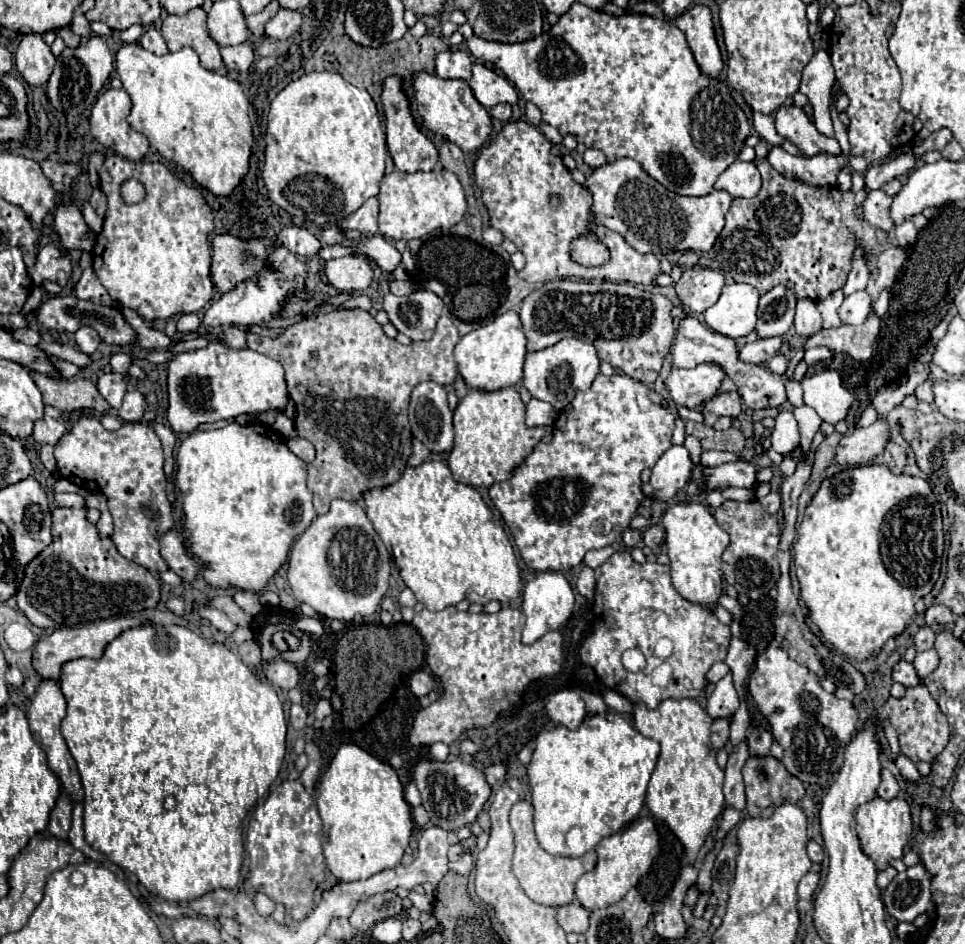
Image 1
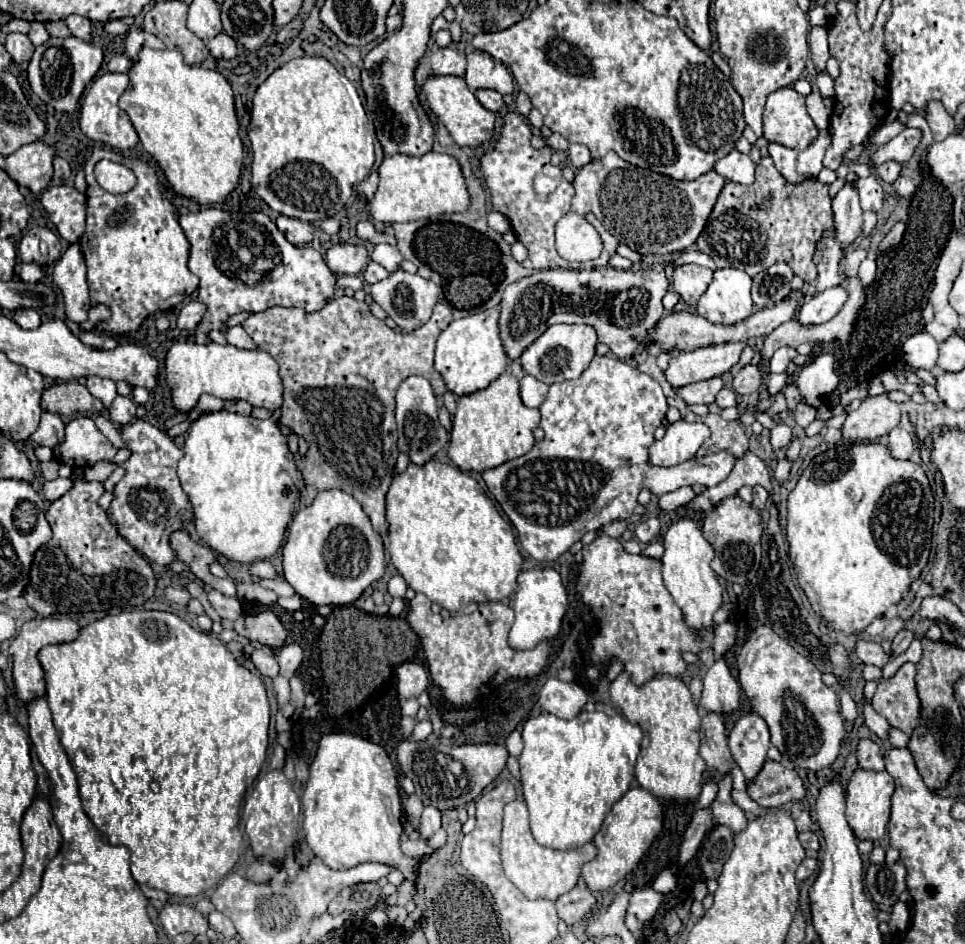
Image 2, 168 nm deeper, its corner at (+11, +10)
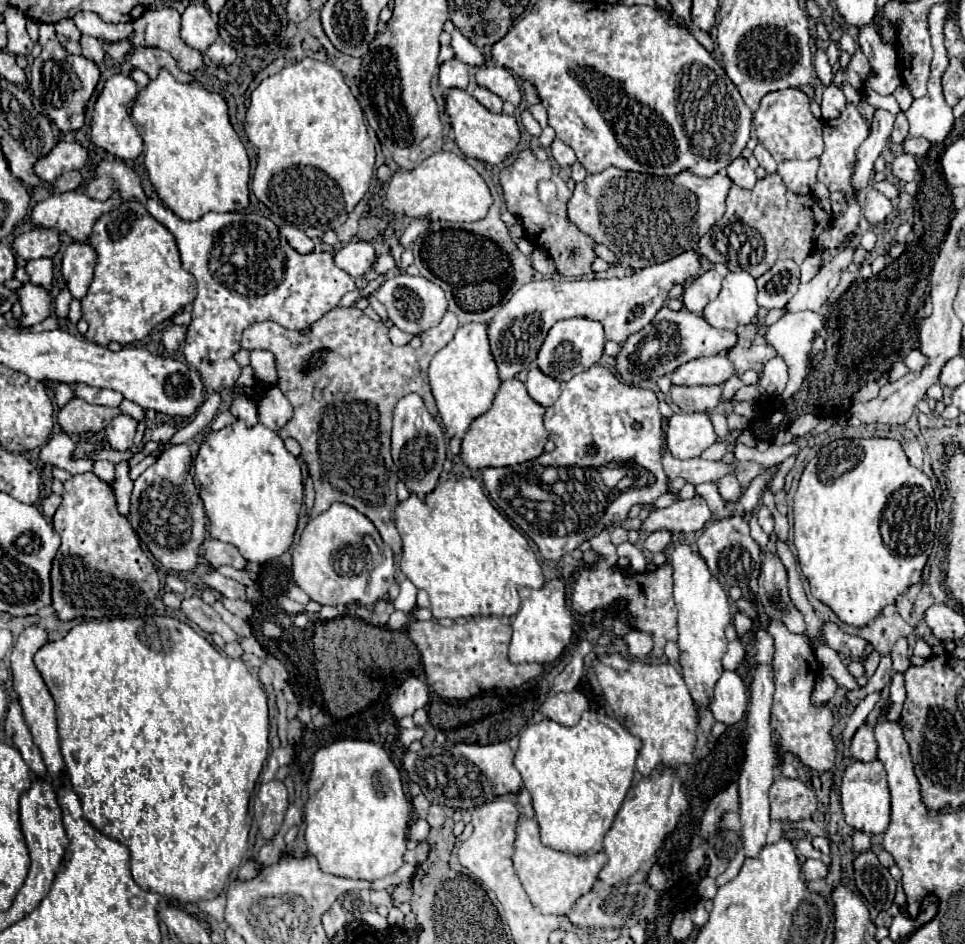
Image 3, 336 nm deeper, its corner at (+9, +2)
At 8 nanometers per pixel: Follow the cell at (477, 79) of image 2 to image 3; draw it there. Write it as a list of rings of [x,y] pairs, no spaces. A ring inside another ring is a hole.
[[[485,64],[477,70],[477,84],[497,94],[501,100],[511,102],[513,106],[519,106],[521,102],[521,90],[517,80],[507,68],[501,68],[497,64]]]

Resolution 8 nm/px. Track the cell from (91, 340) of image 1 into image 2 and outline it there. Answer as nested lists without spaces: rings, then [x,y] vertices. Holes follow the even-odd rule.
[[[71,244],[69,250],[55,264],[53,282],[61,288],[67,320],[75,324],[83,324],[87,320],[87,310],[91,302],[89,302],[89,288],[85,278],[85,260],[77,244]]]

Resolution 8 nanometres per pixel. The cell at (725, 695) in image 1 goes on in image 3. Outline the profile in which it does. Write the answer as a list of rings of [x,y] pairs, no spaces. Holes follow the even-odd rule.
[[[723,672],[715,686],[715,698],[709,706],[715,720],[723,724],[735,724],[747,710],[747,688],[735,672]]]

